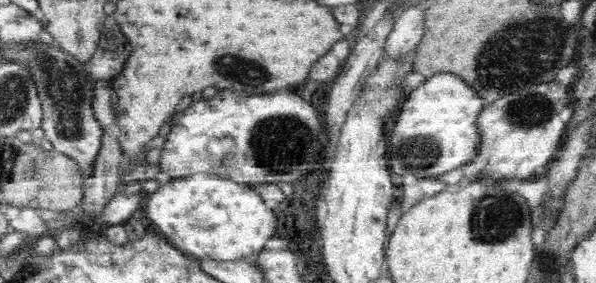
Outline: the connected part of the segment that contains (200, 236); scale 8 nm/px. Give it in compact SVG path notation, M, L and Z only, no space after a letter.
M199 173L188 177L173 178L149 194L143 206L146 217L166 235L166 238L178 249L197 260L212 259L215 261L234 262L240 259L248 261L257 258L266 249L270 238L277 234L280 211L273 211L262 195L251 185L243 185L230 179L213 177Z

